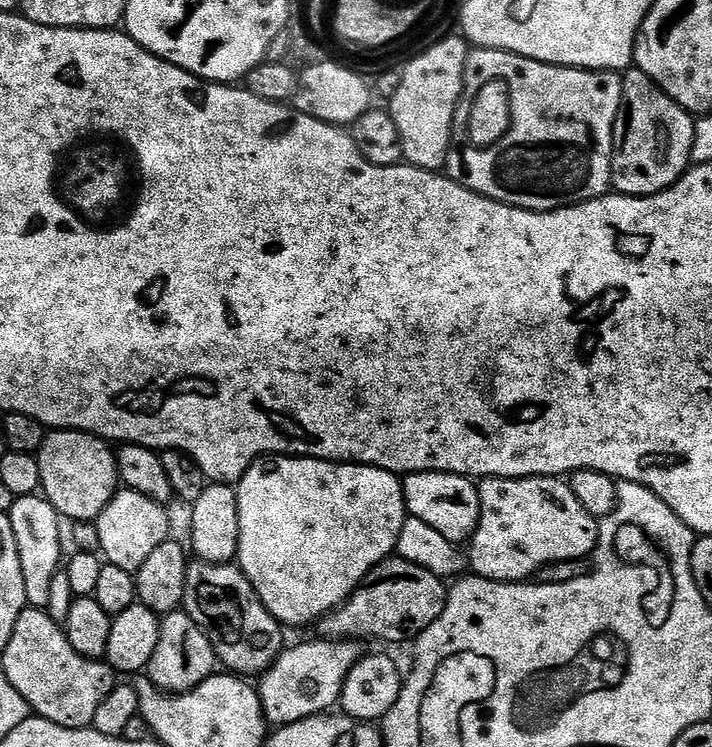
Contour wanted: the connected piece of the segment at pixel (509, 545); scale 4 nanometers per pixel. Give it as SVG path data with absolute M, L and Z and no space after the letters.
M531 476L530 478L481 479L480 525L466 548L466 560L475 575L487 580L500 580L503 584L524 582L527 576L535 577L547 564L591 557L596 550L600 526L597 517L582 510L582 502L574 498L571 483L555 476Z

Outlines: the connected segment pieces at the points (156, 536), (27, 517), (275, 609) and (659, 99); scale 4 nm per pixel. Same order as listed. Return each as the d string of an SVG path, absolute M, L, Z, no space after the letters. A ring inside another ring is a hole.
M124 488L117 491L116 497L102 510L102 514L94 522L100 539L100 552L103 559L109 564L120 566L122 570L136 573L150 558L150 553L162 542L170 539L168 532L168 511L165 505L146 498L134 490Z
M40 494L15 497L12 509L6 515L12 523L14 538L18 542L18 558L22 562L22 582L26 582L26 598L29 605L41 610L47 609L50 602L50 582L54 582L54 574L61 571L62 557L65 555L64 548L60 545L62 517L55 506Z
M274 456L257 460L246 470L246 474L235 485L238 498L238 522L240 523L240 550L238 566L254 586L258 598L270 610L270 614L281 626L288 624L292 628L304 628L307 624L323 621L328 613L339 608L351 596L353 590L367 578L370 570L378 567L383 560L389 559L396 552L396 543L402 534L406 519L404 506L404 486L401 477L394 472L387 472L365 464L337 464L331 460L311 460L309 456Z
M633 66L622 76L622 102L614 126L612 188L621 196L665 192L688 171L696 120L669 98L647 74Z

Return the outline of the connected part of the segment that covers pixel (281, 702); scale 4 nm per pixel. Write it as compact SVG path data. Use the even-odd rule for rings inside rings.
M319 639L285 647L268 671L259 677L260 702L269 725L283 726L323 716L339 705L346 678L360 661L361 645L351 640Z

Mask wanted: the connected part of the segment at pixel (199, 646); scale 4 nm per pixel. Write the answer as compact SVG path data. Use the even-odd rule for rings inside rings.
M169 612L161 619L158 647L154 649L154 658L150 658L146 669L156 688L169 694L183 694L191 688L197 688L217 668L218 661L206 634L188 617L187 612Z

